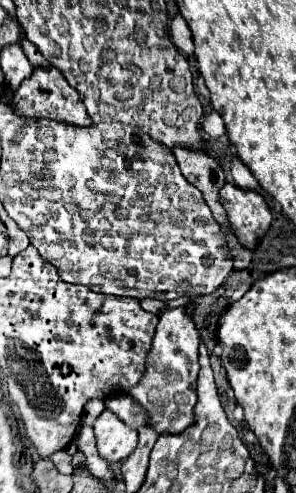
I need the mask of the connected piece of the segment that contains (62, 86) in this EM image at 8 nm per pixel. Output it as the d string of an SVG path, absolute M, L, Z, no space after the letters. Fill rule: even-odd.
M37 67L33 75L21 83L21 87L15 91L15 97L13 97L13 111L15 115L27 117L27 119L53 119L69 125L79 125L79 127L89 127L93 123L85 111L81 95L63 79L61 71L55 67L49 67L49 69Z

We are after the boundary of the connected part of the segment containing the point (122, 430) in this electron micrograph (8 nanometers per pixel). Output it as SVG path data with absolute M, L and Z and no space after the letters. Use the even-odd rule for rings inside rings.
M105 409L97 417L93 427L95 427L99 455L109 463L127 459L127 455L135 449L135 439L137 439L135 429L127 427L113 411Z

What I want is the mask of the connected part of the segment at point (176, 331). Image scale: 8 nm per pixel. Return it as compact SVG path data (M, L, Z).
M167 309L159 315L157 333L153 347L147 355L145 373L139 379L137 387L129 389L127 395L139 403L147 413L147 425L153 427L159 435L177 435L183 433L193 423L193 409L197 403L197 349L201 337L191 317L185 315L185 309Z

